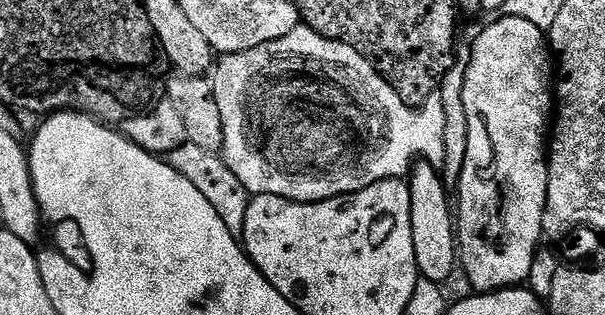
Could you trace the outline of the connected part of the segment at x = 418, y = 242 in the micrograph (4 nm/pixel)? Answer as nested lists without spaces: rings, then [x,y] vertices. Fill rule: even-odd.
[[[425,161],[415,162],[409,176],[412,197],[412,245],[416,249],[416,265],[421,278],[442,285],[453,273],[460,255],[456,250],[456,219],[452,214],[452,199],[442,181],[439,168]]]

